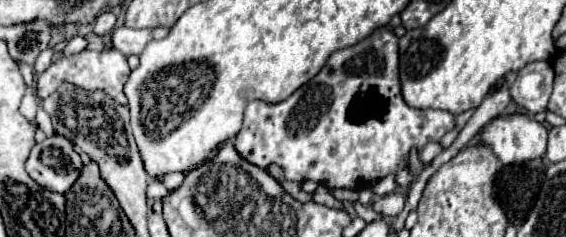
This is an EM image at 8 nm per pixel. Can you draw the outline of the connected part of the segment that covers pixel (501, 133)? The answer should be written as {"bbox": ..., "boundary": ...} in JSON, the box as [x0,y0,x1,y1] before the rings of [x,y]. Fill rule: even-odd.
{"bbox":[481,114,547,164],"boundary":[[[511,114],[511,116],[505,116],[505,118],[495,118],[491,124],[487,124],[485,132],[481,134],[481,140],[483,140],[483,144],[489,144],[493,148],[495,156],[503,164],[521,164],[521,162],[545,156],[547,128],[543,124],[531,120],[529,116]]]}

